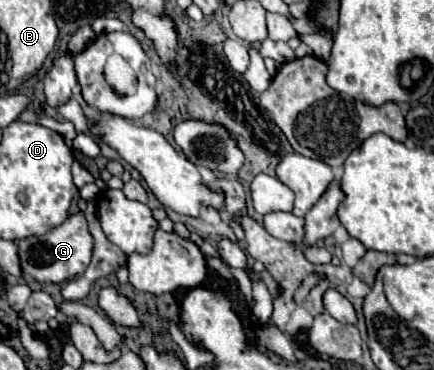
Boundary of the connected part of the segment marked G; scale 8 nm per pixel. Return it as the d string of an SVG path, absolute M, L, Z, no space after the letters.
M83 212L71 214L61 226L55 230L43 234L43 236L29 236L17 242L19 248L19 260L21 260L21 272L25 278L37 282L37 284L59 284L67 278L81 276L85 268L91 262L93 254L93 236L87 228L87 220Z

